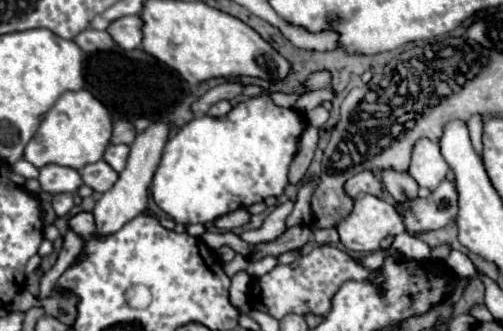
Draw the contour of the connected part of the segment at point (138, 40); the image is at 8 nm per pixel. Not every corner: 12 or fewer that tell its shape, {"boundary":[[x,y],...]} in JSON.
{"boundary":[[140,16],[112,22],[108,32],[120,48],[142,44]]}

